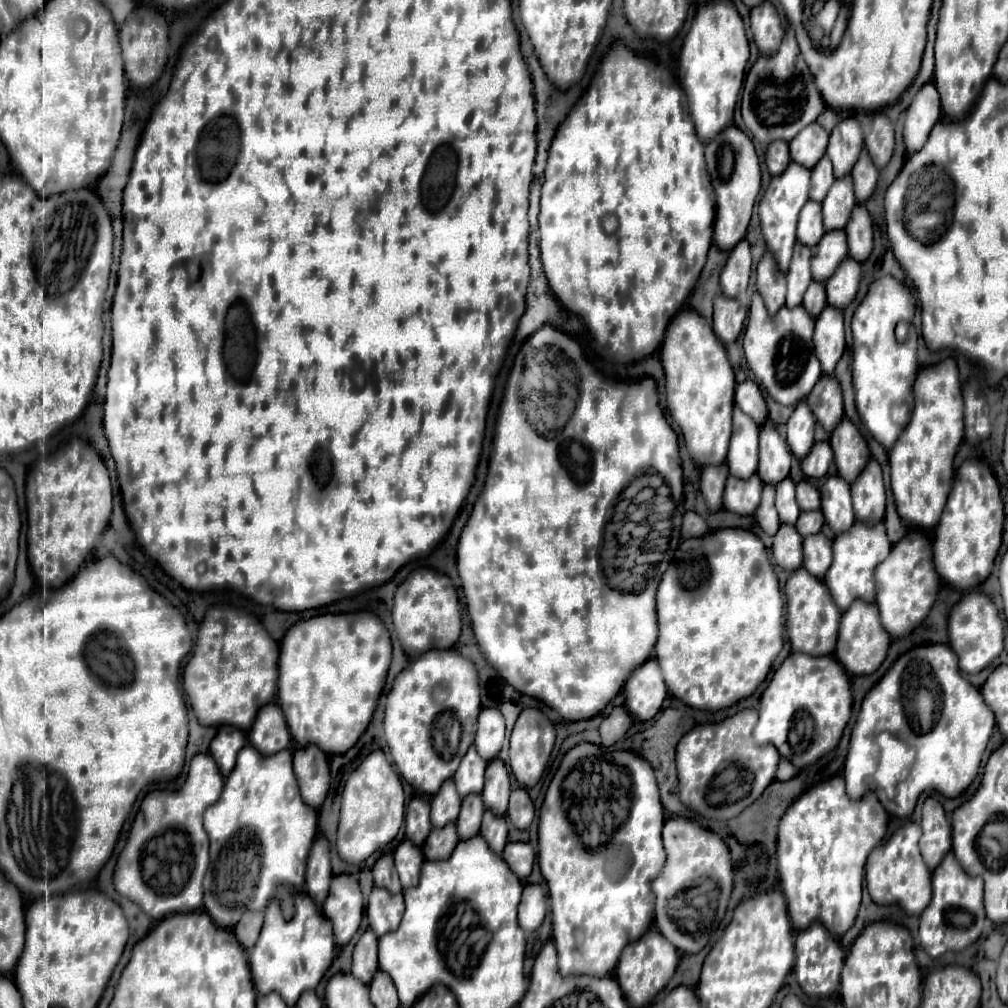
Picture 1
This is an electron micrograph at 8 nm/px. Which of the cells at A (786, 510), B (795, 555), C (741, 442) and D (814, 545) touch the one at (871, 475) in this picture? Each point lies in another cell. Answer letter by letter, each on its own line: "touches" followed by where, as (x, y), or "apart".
A: apart
B: apart
C: apart
D: apart

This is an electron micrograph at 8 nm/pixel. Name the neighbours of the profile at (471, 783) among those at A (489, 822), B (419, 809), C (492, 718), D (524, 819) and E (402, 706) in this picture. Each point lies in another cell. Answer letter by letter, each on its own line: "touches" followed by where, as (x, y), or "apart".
A: apart
B: apart
C: touches (479, 754)
D: apart
E: touches (461, 760)

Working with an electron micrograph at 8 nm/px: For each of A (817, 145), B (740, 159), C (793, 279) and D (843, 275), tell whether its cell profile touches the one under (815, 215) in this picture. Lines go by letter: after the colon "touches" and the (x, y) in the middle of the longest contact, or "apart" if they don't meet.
A: apart
B: apart
C: touches (803, 244)
D: apart

